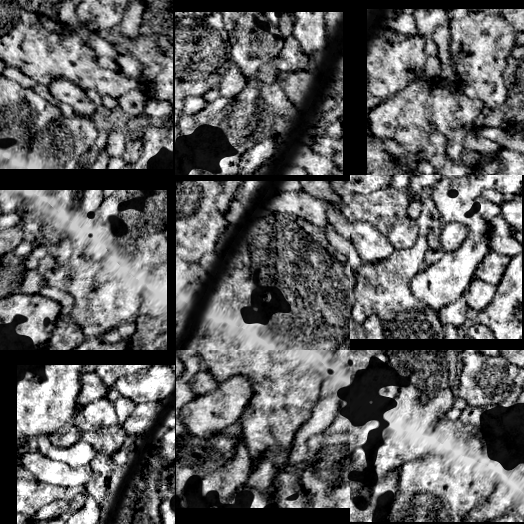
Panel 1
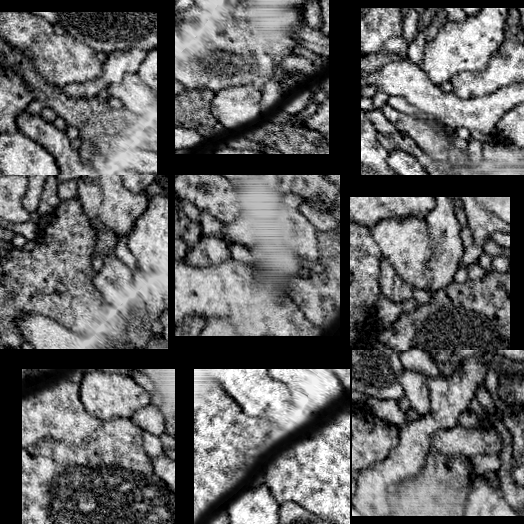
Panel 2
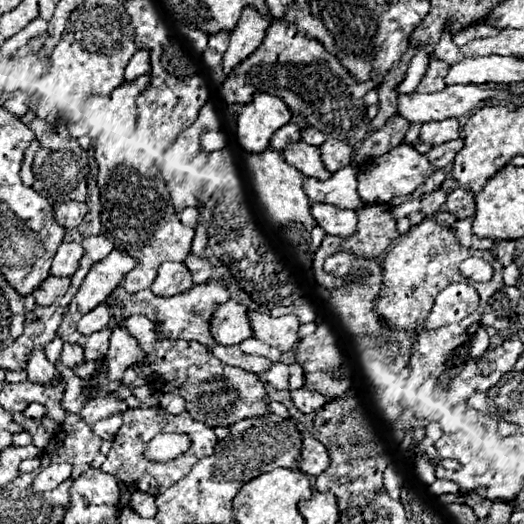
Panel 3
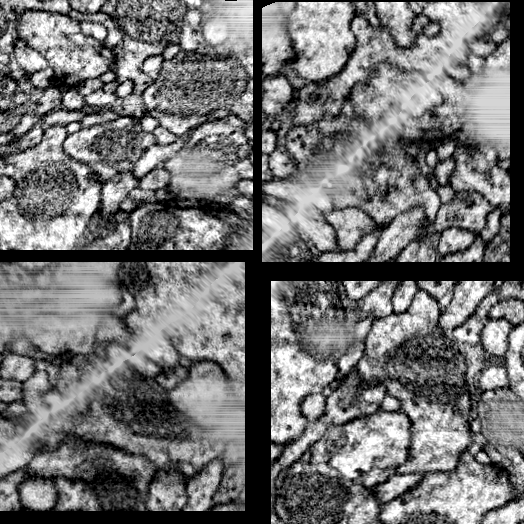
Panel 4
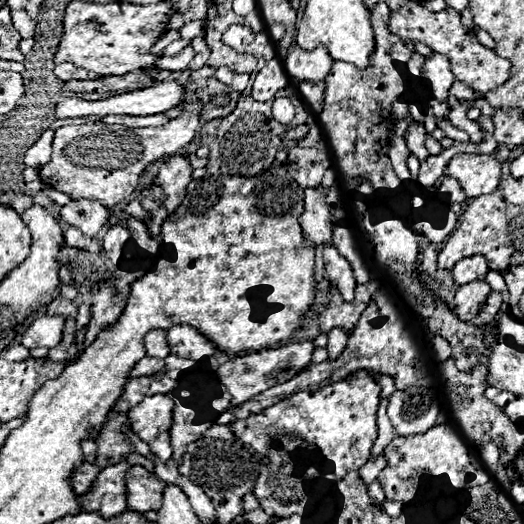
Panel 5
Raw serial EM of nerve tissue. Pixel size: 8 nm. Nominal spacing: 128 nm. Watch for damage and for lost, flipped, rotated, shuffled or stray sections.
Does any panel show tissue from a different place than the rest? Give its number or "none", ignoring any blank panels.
2

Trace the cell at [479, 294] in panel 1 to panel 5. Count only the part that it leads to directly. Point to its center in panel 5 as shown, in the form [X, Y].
[469, 300]

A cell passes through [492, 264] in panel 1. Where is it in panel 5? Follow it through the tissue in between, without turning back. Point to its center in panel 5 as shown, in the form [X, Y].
[468, 270]

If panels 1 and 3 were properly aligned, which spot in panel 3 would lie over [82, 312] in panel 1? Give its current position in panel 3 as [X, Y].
[455, 232]

